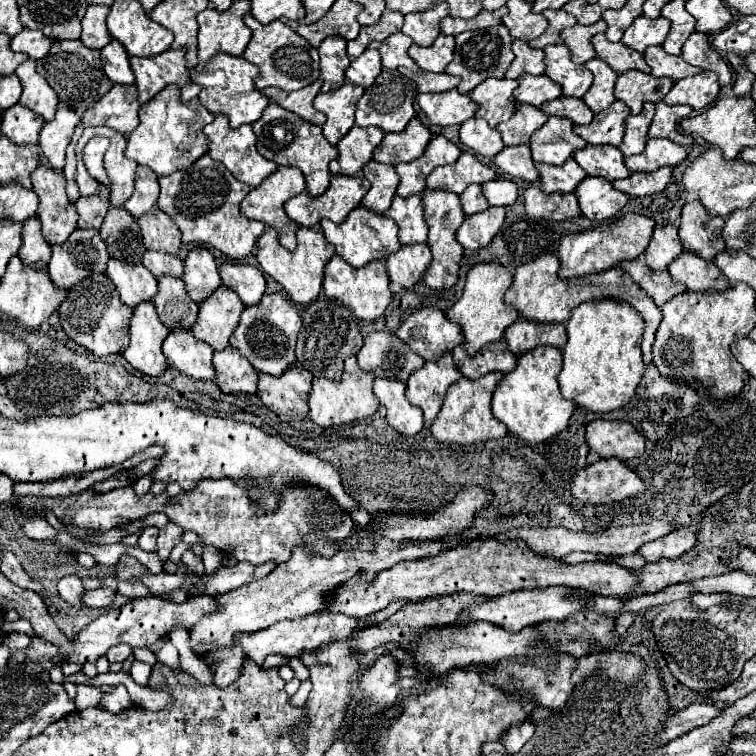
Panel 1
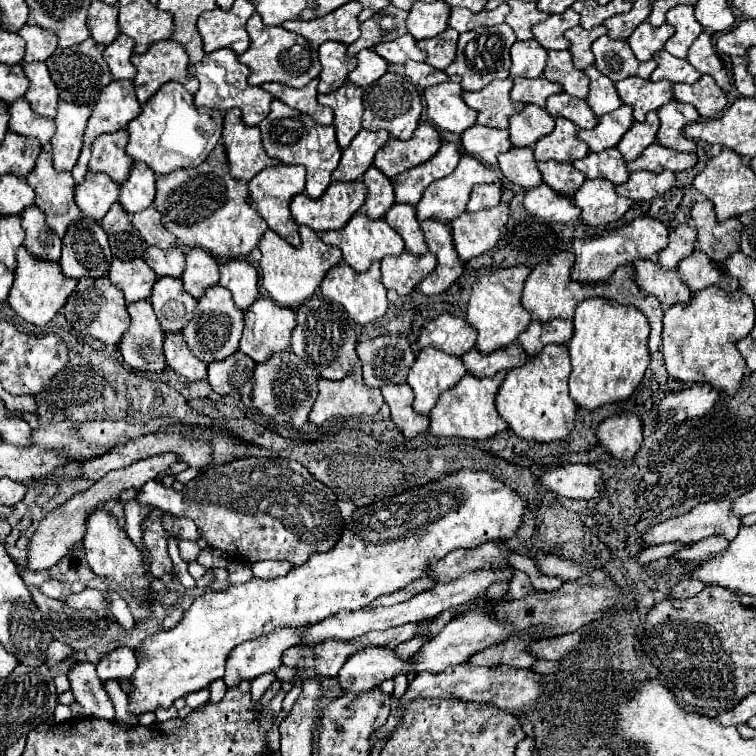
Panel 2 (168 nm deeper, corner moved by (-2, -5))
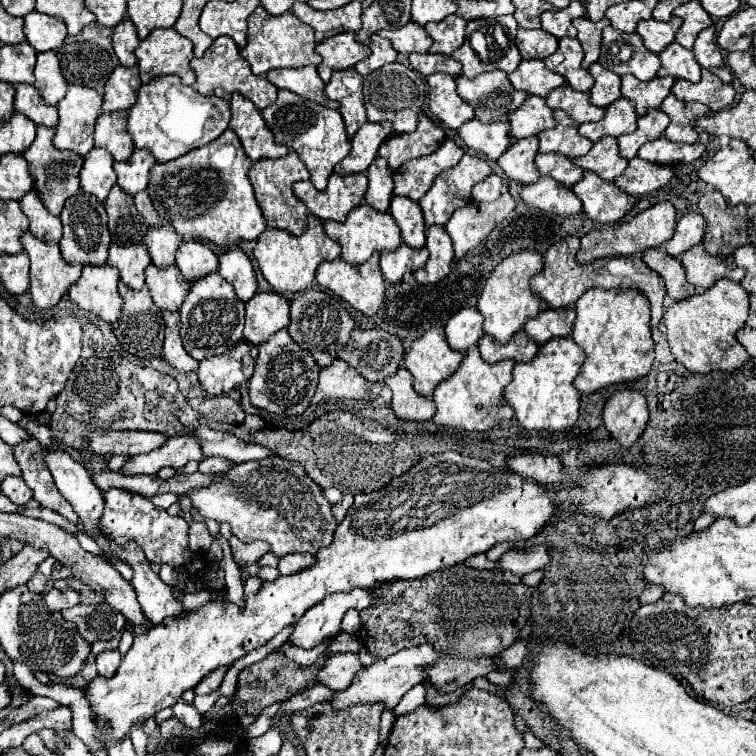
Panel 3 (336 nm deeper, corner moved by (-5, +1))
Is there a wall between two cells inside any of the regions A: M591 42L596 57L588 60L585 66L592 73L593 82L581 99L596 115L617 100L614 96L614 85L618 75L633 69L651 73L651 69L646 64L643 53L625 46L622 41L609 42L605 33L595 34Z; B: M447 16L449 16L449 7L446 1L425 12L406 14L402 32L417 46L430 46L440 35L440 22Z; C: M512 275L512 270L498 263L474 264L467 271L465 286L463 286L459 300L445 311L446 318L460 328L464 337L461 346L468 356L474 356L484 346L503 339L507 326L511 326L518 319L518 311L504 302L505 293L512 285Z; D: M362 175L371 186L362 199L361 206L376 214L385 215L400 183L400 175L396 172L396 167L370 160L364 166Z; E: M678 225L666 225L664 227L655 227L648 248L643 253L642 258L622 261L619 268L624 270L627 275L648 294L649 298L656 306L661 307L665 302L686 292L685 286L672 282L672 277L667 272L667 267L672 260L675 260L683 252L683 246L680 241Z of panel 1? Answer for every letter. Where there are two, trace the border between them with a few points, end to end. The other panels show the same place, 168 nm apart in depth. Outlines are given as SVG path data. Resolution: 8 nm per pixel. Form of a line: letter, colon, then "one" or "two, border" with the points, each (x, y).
A: two, border (596, 57), (605, 61), (618, 74)
B: one
C: one
D: one
E: two, border (642, 258), (651, 269), (666, 270)

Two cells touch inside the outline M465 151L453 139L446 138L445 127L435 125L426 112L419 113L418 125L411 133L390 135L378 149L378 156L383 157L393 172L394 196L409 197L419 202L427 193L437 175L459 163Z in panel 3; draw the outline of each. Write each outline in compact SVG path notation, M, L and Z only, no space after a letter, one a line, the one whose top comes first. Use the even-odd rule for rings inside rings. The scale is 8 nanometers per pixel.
M426 112L419 113L418 125L411 133L390 135L378 149L392 172L400 169L406 161L435 153L446 140L445 127L435 125Z
M453 139L444 141L443 145L426 157L411 159L393 172L394 196L409 197L419 202L427 193L437 175L459 163L465 151Z

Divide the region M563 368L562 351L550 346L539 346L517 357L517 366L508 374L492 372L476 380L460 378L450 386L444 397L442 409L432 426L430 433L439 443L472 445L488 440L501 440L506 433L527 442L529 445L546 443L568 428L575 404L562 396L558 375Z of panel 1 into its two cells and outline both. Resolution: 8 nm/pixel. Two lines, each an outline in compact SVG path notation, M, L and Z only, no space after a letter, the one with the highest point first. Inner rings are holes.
M539 346L517 357L517 366L503 374L491 398L493 418L499 420L508 433L529 445L546 443L568 428L575 404L562 396L558 375L563 368L562 351Z
M492 372L476 380L462 377L456 384L450 386L444 397L442 409L430 426L430 433L436 441L455 445L472 445L504 438L508 430L499 420L493 418L491 411L492 395L502 378L502 373Z

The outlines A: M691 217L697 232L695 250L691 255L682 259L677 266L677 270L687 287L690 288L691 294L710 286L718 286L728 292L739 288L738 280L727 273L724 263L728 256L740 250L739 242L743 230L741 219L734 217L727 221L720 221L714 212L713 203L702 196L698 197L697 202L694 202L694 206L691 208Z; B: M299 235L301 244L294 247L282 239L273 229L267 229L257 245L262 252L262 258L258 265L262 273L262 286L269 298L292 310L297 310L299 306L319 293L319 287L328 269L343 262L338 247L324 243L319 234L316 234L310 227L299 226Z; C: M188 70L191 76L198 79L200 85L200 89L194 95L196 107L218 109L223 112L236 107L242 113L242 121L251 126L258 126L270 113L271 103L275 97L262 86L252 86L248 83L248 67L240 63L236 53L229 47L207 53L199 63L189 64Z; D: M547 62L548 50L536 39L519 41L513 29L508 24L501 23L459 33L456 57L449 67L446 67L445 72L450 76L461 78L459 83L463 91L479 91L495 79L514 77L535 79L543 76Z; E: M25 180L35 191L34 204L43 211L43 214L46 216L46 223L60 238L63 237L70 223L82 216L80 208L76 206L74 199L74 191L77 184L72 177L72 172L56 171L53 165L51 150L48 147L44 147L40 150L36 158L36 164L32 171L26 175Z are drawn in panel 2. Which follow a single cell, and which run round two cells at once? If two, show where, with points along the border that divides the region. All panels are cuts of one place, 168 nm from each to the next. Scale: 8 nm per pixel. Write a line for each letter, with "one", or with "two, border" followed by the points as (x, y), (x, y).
A: two, border (695, 250), (700, 250), (714, 263), (723, 265)
B: one
C: one
D: two, border (517, 40), (509, 48), (511, 63), (509, 74), (511, 77)
E: one

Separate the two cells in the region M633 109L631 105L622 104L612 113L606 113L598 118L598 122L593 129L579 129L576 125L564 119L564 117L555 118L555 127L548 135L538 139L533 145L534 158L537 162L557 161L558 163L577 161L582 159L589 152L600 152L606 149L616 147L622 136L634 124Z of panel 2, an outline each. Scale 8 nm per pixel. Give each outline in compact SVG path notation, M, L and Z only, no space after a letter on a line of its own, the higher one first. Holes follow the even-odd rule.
M622 104L612 113L606 113L598 118L593 129L577 130L577 136L583 143L587 143L589 152L605 151L616 147L634 122L632 106Z
M559 117L555 118L554 129L533 145L533 152L537 162L552 160L572 163L584 158L589 153L589 147L577 136L576 125Z

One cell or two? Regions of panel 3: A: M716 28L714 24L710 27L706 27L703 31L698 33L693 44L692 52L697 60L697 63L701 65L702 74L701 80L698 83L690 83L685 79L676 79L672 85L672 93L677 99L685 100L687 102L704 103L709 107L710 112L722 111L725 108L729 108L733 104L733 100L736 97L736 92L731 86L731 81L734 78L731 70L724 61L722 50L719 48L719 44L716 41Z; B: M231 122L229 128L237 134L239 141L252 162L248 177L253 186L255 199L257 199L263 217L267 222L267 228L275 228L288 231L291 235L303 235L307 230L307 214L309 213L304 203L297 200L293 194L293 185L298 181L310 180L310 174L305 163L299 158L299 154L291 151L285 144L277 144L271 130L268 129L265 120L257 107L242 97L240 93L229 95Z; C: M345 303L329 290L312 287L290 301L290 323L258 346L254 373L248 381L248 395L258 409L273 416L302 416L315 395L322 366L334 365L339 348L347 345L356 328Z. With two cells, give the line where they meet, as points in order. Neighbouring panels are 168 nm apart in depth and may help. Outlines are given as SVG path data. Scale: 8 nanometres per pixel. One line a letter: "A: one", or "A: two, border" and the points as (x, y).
A: two, border (702, 68), (710, 70), (724, 82), (730, 84)
B: two, border (289, 149), (279, 158), (261, 158), (252, 164)
C: two, border (286, 329), (288, 334), (321, 366)

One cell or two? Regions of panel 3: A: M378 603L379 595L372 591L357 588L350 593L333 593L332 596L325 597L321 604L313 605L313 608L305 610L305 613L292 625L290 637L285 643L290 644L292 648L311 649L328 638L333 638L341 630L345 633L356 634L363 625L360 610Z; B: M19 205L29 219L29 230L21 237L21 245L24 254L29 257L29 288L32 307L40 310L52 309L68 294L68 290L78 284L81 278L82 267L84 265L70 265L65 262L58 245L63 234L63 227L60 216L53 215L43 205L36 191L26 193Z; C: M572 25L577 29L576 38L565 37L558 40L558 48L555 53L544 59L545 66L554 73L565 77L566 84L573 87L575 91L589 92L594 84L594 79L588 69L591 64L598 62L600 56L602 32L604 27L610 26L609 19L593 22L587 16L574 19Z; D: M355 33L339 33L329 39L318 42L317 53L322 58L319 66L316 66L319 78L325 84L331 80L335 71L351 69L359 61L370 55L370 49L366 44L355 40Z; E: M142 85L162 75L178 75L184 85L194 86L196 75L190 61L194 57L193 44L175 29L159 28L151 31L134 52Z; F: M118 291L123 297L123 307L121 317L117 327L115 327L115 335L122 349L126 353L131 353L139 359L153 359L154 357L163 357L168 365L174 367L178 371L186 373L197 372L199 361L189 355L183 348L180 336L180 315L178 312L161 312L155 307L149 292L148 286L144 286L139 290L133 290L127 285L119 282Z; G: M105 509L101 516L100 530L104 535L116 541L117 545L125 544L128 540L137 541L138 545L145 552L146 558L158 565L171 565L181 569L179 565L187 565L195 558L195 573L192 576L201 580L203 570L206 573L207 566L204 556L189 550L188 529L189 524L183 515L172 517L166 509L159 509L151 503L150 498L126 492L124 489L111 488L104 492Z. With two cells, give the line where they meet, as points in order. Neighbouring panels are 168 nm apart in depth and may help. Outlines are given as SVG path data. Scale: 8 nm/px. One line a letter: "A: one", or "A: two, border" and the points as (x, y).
A: two, border (359, 610), (352, 607), (342, 616), (340, 620), (341, 629)
B: two, border (28, 231), (41, 240), (57, 243)
C: two, border (576, 37), (583, 54), (580, 63), (587, 69)
D: one
E: one
F: two, border (162, 312), (165, 326), (162, 355)
G: one

